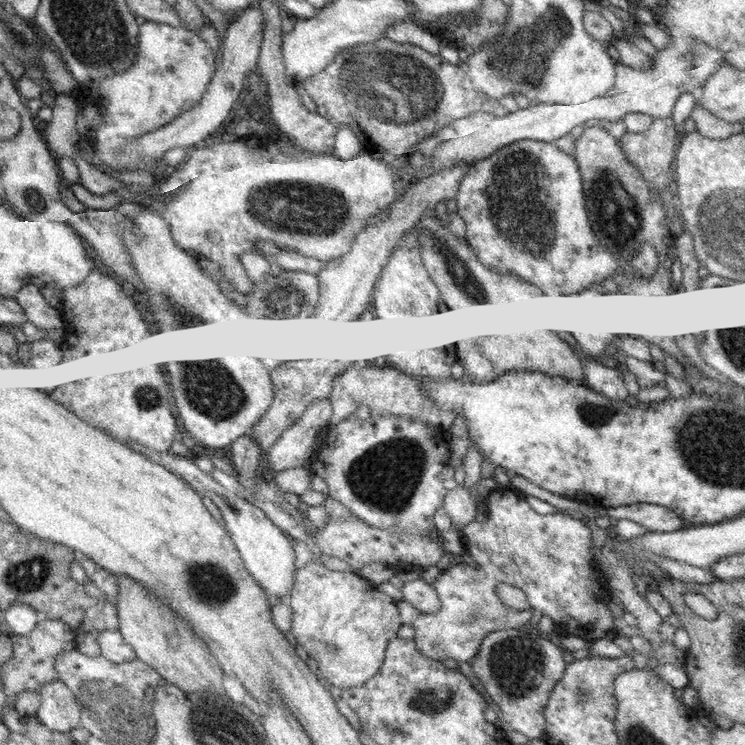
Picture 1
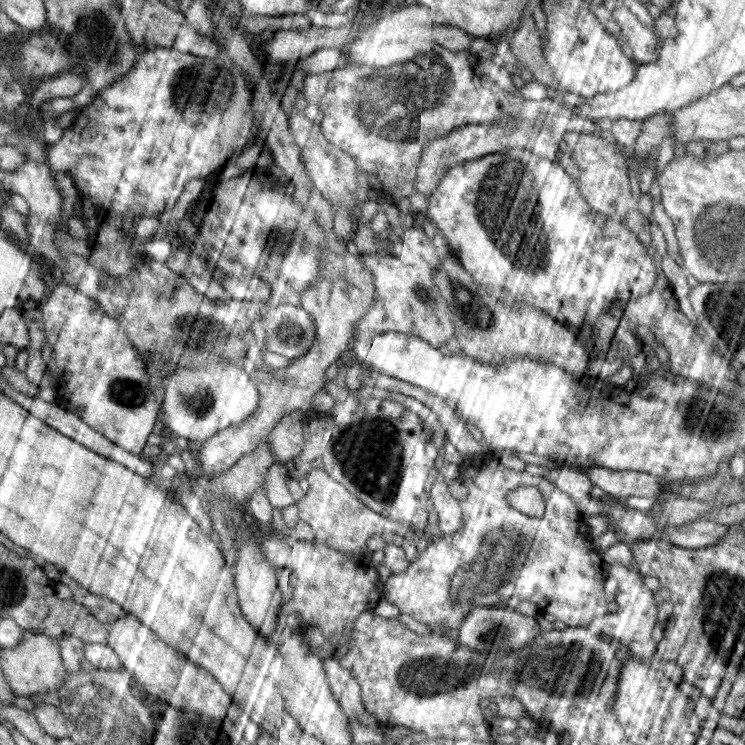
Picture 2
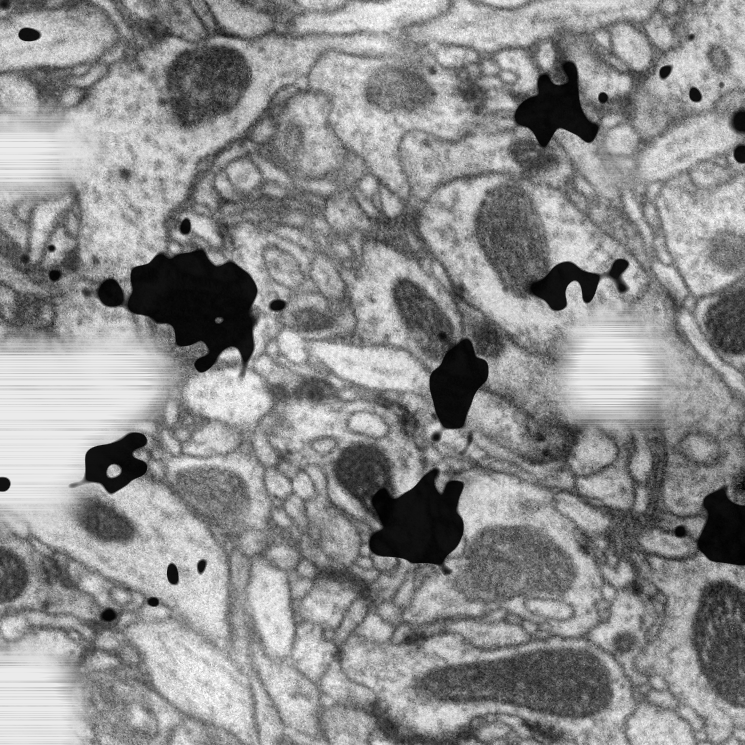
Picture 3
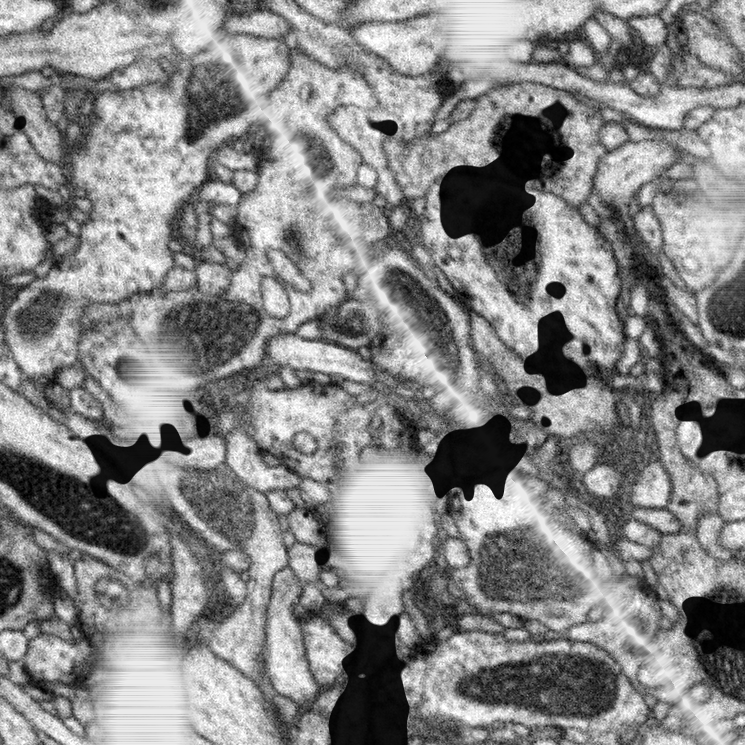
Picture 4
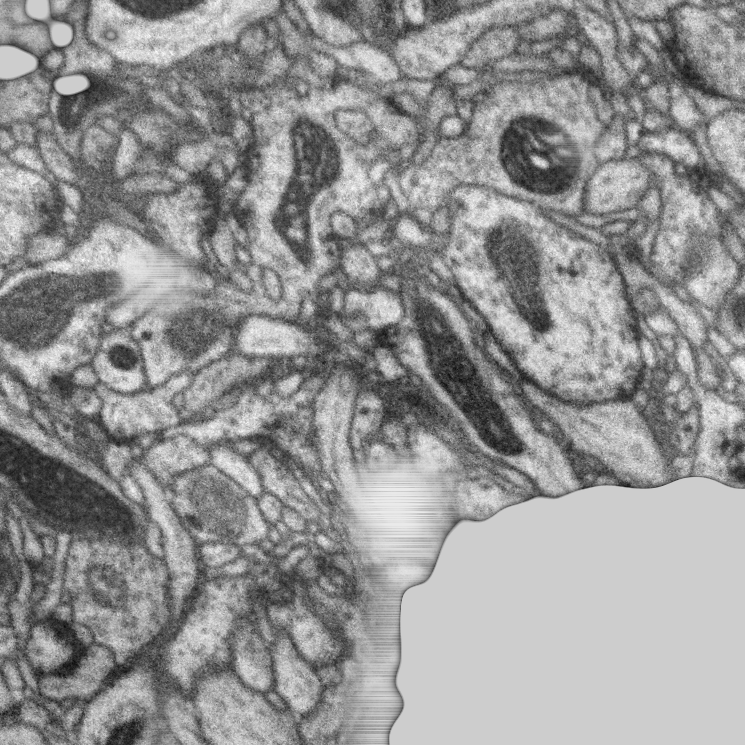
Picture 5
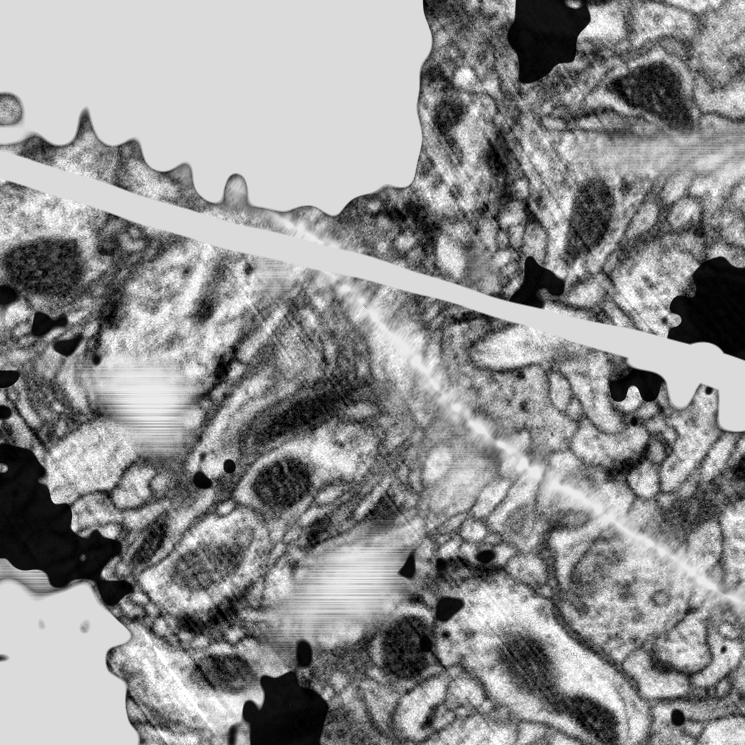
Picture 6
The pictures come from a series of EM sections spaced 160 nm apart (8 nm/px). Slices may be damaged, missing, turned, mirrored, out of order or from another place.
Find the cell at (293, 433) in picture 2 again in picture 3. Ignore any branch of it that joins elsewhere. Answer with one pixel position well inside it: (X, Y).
(270, 457)

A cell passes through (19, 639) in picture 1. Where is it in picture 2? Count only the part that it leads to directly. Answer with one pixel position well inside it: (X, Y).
(36, 667)

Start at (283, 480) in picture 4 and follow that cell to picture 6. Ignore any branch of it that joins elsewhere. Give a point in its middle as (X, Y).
(494, 493)

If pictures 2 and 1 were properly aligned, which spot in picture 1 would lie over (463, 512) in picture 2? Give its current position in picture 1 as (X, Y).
(477, 536)

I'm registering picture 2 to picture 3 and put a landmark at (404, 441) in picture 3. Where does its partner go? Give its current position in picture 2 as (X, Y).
(407, 426)

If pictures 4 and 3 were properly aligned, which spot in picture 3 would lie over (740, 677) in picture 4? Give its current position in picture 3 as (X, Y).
(744, 684)

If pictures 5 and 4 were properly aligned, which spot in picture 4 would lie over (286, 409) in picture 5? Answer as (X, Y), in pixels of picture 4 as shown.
(291, 416)

